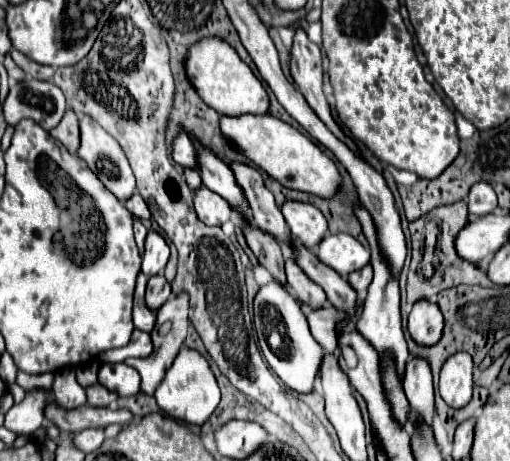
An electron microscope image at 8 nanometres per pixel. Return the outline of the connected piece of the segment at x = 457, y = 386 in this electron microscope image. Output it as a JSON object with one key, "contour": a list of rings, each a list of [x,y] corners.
{"contour":[[[456,353],[444,363],[440,371],[440,395],[454,407],[464,407],[472,397],[472,357],[468,353]]]}

